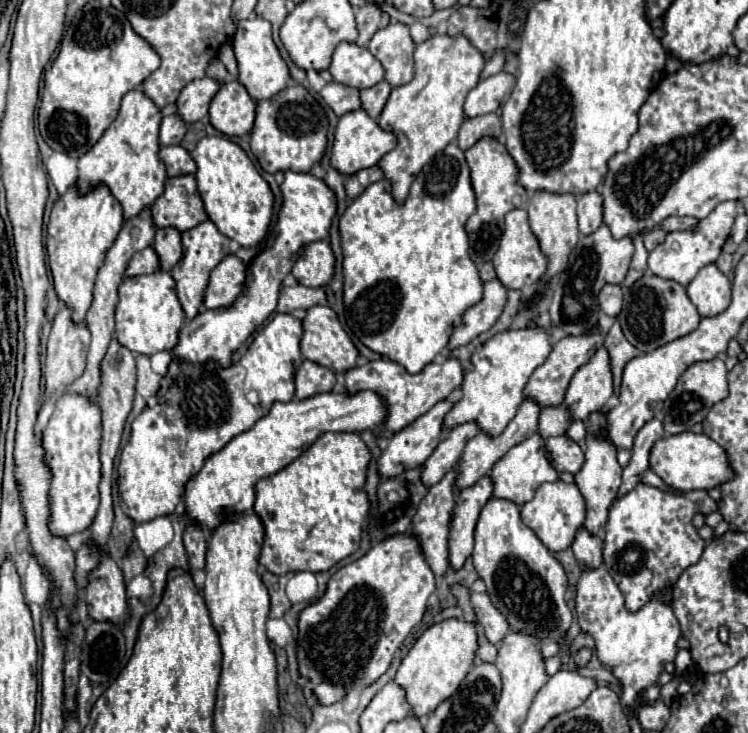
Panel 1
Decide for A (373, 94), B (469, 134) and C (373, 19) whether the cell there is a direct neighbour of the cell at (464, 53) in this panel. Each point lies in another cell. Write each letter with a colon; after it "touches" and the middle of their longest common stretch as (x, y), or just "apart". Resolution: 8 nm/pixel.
A: touches (385, 103)
B: touches (458, 129)
C: apart

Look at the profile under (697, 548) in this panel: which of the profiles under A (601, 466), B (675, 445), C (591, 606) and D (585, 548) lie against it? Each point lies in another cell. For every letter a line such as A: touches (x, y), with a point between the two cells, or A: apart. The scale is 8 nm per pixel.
A: touches (608, 515)
B: touches (694, 489)
C: touches (623, 596)
D: touches (602, 551)

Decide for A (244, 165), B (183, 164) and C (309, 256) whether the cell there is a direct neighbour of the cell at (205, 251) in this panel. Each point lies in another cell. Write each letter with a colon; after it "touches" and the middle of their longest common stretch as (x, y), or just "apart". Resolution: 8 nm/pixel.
A: touches (219, 230)
B: apart
C: apart

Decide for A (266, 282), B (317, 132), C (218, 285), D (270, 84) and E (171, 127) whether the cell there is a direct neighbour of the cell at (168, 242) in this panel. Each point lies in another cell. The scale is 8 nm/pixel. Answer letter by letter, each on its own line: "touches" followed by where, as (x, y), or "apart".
A: apart
B: apart
C: apart
D: apart
E: apart

